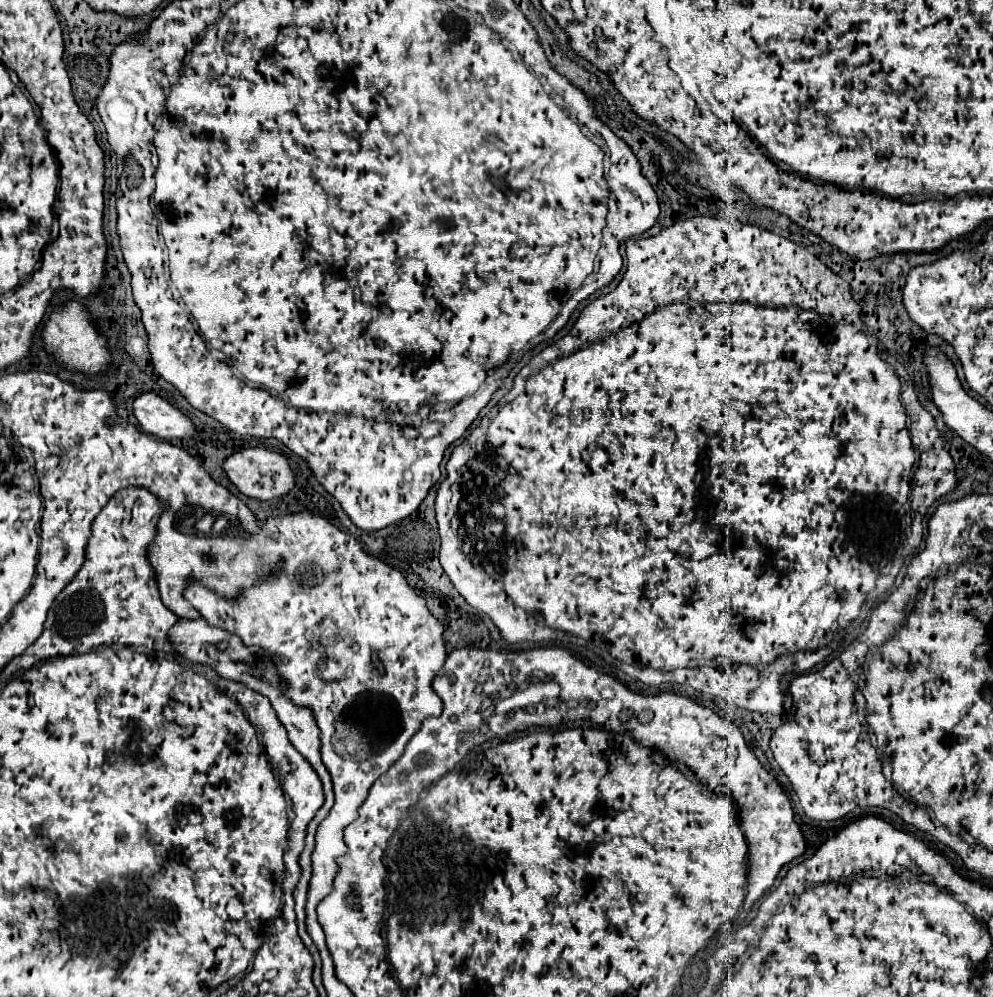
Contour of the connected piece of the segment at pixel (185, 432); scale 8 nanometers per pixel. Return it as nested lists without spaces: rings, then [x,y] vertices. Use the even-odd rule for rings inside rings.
[[[156,393],[138,395],[134,399],[134,415],[146,433],[160,439],[190,439],[198,435],[194,423]]]

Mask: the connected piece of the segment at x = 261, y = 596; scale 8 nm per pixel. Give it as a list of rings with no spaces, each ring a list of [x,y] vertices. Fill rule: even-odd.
[[[298,511],[298,513],[286,513],[286,515],[280,515],[280,517],[268,517],[266,521],[260,521],[260,527],[264,529],[262,535],[270,535],[272,539],[280,541],[286,545],[286,551],[282,553],[282,569],[280,571],[274,571],[270,575],[266,575],[262,581],[254,583],[254,587],[248,587],[248,589],[242,589],[238,597],[234,599],[226,599],[222,595],[216,595],[214,589],[208,589],[202,581],[188,581],[186,585],[186,591],[184,591],[184,599],[204,617],[204,621],[212,627],[220,627],[228,633],[234,633],[242,639],[244,645],[260,645],[262,647],[262,653],[266,655],[266,659],[272,659],[274,663],[274,669],[278,673],[278,677],[286,683],[286,697],[288,699],[298,699],[296,705],[302,705],[302,707],[308,707],[312,709],[314,713],[314,719],[316,719],[316,725],[320,729],[320,755],[322,755],[322,761],[326,765],[326,769],[330,771],[332,775],[332,783],[334,783],[334,795],[336,795],[336,801],[334,801],[334,807],[330,809],[328,817],[318,825],[318,831],[316,831],[316,847],[314,847],[314,853],[312,853],[312,879],[310,879],[310,887],[308,887],[308,899],[306,899],[306,931],[308,935],[312,937],[314,945],[318,947],[320,951],[320,959],[322,959],[322,981],[326,979],[326,971],[330,971],[332,967],[332,959],[330,959],[330,951],[326,947],[326,941],[324,941],[324,931],[316,919],[316,905],[322,901],[322,897],[326,897],[330,891],[332,891],[332,881],[338,873],[338,865],[336,865],[336,857],[338,855],[344,855],[346,853],[346,843],[342,839],[342,829],[346,825],[350,825],[356,817],[358,817],[358,807],[364,803],[366,795],[368,795],[368,789],[372,787],[372,783],[388,771],[388,767],[404,753],[404,747],[406,743],[412,739],[412,735],[416,735],[416,731],[420,729],[422,721],[428,719],[428,717],[438,717],[442,713],[442,701],[440,697],[434,693],[432,689],[432,679],[434,675],[442,669],[444,665],[444,659],[446,659],[446,649],[444,649],[444,639],[442,639],[442,633],[444,633],[444,625],[442,621],[438,621],[426,607],[426,601],[408,585],[406,577],[386,565],[384,561],[366,553],[362,544],[350,533],[344,533],[340,531],[338,527],[334,527],[326,517],[322,515],[314,515],[310,511]],[[326,629],[330,629],[332,633],[324,633]],[[338,751],[372,751],[368,759],[364,761],[356,761],[354,757],[350,757],[348,753],[346,755],[338,755]]]

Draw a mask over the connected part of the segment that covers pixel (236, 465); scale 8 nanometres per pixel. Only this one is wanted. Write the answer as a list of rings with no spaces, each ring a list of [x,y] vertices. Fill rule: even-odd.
[[[250,447],[250,449],[242,449],[234,455],[230,455],[224,461],[224,471],[228,473],[230,481],[238,487],[240,493],[244,493],[246,497],[260,499],[260,501],[282,497],[294,487],[294,471],[290,469],[288,459],[280,453],[264,449],[264,447]]]

